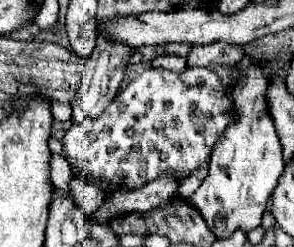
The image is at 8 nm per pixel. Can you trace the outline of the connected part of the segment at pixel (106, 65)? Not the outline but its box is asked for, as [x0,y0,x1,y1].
[72,36,130,122]

